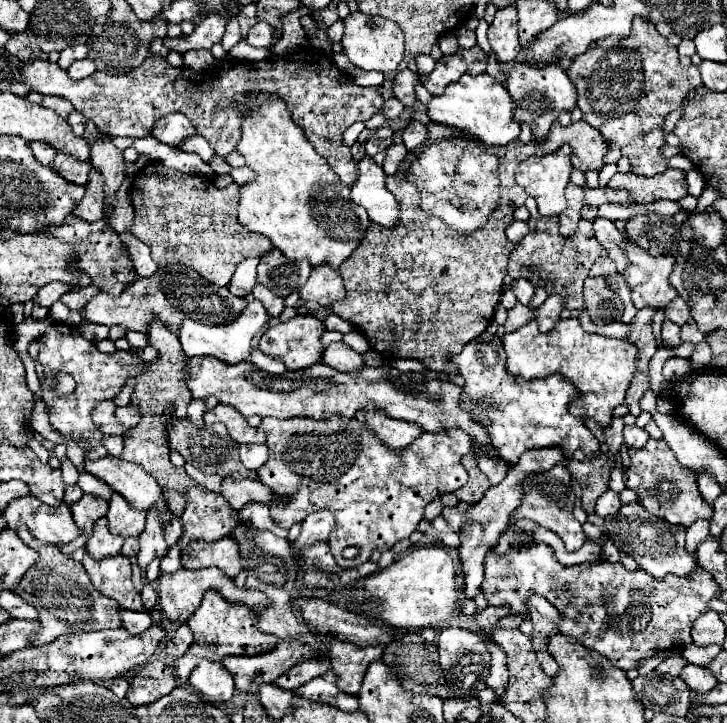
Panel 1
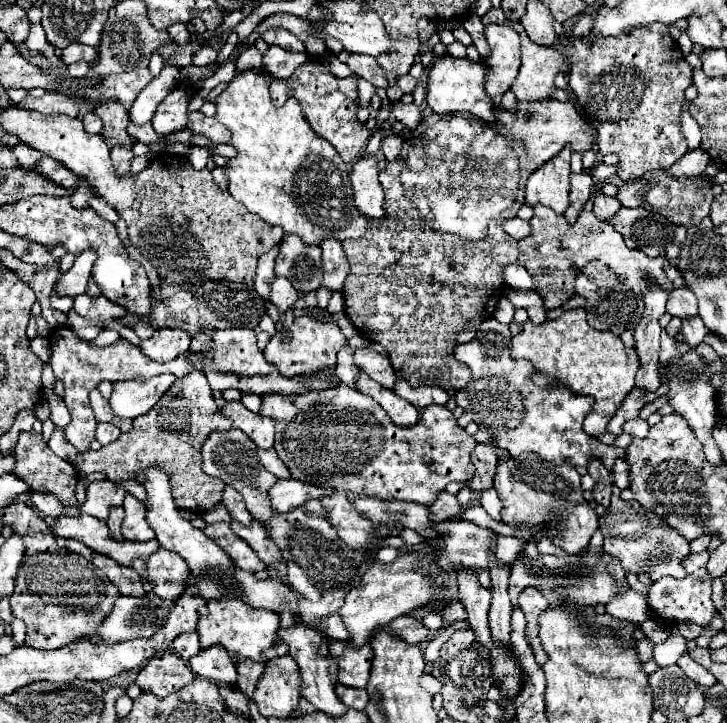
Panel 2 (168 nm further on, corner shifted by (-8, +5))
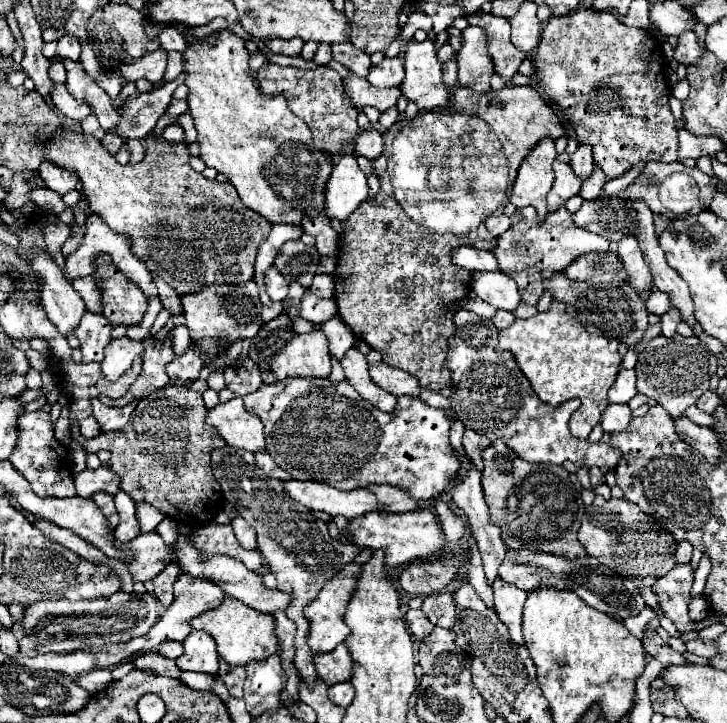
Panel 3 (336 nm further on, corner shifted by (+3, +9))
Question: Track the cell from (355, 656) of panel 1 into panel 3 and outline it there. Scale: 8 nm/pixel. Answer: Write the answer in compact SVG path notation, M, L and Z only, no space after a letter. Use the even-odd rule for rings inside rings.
M342 643L332 653L316 653L318 677L328 685L350 681L352 677L352 657L348 647Z

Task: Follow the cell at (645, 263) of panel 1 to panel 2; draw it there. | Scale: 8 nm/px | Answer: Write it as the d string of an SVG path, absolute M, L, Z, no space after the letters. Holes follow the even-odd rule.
M543 205L533 207L533 212L529 220L531 233L529 237L519 241L519 263L523 263L523 267L535 279L533 291L541 295L547 309L561 307L561 303L565 303L575 293L571 291L571 287L575 285L575 275L579 275L589 261L605 263L621 283L629 283L629 287L637 293L643 289L643 281L639 279L651 277L655 279L655 283L665 283L663 287L673 289L663 275L663 263L667 263L665 257L649 259L645 253L625 247L623 237L609 223L597 219L593 211L581 211L573 225L567 223L563 214L555 215L555 211Z

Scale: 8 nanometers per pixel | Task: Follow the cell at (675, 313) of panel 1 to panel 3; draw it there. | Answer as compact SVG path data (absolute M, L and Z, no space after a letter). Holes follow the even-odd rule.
M654 289L650 299L646 301L646 311L648 313L656 313L656 315L664 315L668 309L672 309L672 301L670 295L666 295L660 289Z

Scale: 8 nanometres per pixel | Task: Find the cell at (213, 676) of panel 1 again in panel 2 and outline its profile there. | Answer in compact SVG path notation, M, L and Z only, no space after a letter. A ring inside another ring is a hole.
M211 645L207 649L201 649L195 657L189 659L189 667L201 679L207 679L213 683L233 685L237 681L235 663L227 655L225 647L221 647L221 645Z

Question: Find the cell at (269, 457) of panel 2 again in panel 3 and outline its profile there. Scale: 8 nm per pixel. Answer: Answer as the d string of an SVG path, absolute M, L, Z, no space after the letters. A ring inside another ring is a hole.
M258 451L258 453L254 453L254 457L256 457L256 465L266 473L266 475L272 475L272 477L276 477L276 479L290 479L290 475L286 473L286 471L282 471L274 461L272 461L272 457L266 453L266 451Z

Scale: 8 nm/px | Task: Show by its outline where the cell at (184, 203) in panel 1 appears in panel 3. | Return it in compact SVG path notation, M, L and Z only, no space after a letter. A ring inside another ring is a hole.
M66 127L52 137L42 139L38 145L46 147L44 157L58 167L78 175L82 183L82 197L88 201L88 207L116 233L128 235L132 253L146 263L152 277L166 281L178 295L196 293L212 283L246 283L254 277L254 257L260 243L268 237L272 223L256 215L252 209L244 207L238 199L236 189L230 183L208 181L196 173L188 159L186 143L170 145L164 139L146 137L146 155L140 163L120 165L94 135L76 133Z

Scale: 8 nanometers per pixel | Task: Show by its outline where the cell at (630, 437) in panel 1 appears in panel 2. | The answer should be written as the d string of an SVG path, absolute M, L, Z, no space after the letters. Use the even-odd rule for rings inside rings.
M637 417L637 419L625 421L625 423L623 423L623 431L629 433L631 437L645 437L647 431L649 431L649 425L647 425L647 421L643 421L643 419Z

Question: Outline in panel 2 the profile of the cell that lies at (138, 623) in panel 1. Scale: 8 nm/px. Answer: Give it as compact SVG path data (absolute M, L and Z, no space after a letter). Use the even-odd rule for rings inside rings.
M119 597L113 611L103 619L99 629L75 641L89 643L121 643L141 637L151 637L163 627L161 611L147 597Z

